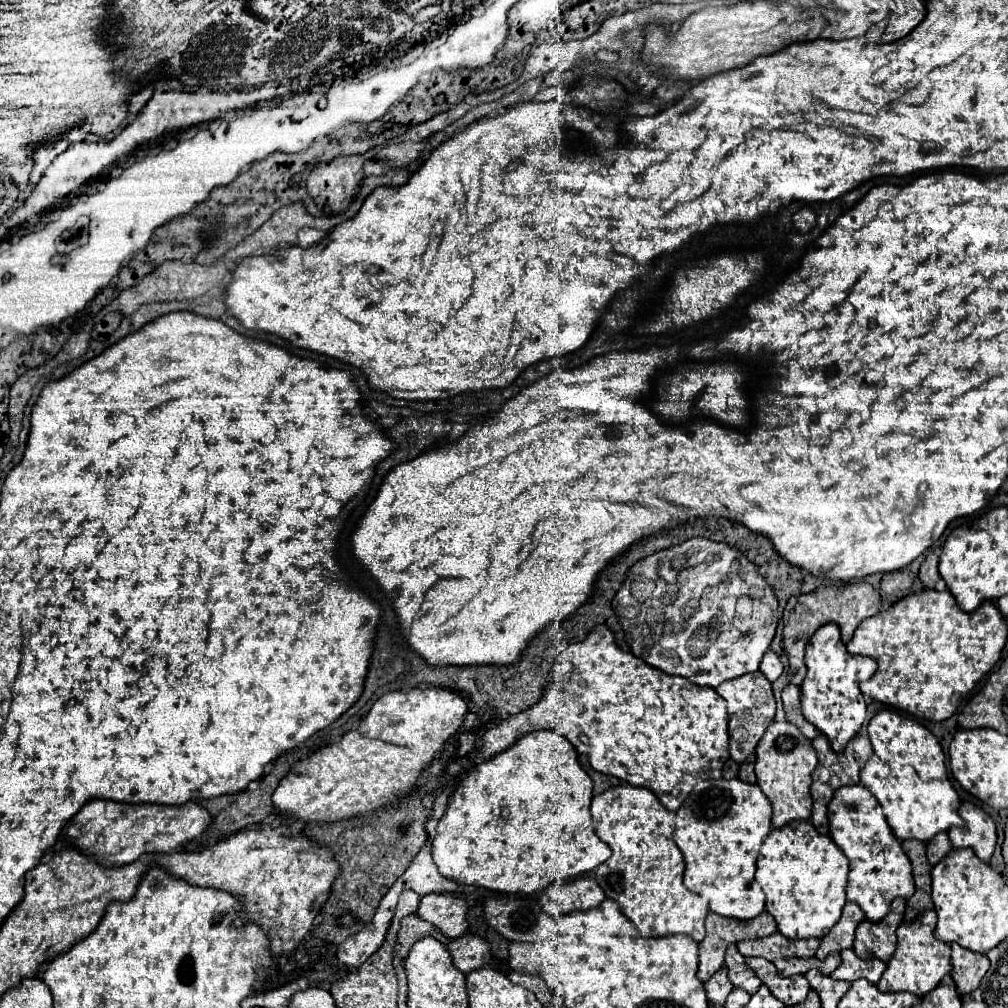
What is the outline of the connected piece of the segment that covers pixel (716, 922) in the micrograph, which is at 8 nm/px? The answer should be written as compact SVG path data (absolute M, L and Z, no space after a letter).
M763 911L759 917L749 921L737 921L737 919L721 917L717 913L709 913L705 925L707 925L707 935L699 943L697 977L701 981L707 981L715 971L723 967L725 949L729 943L739 943L743 939L769 937L777 931L777 923L767 911Z

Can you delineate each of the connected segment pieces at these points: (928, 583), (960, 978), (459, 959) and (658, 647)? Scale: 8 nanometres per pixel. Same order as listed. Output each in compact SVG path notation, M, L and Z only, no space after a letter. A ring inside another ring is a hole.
M927 553L927 557L921 563L919 569L919 579L923 581L925 589L935 589L935 583L939 581L939 569L937 569L939 557L935 553Z
M951 943L951 965L951 977L957 985L957 993L965 995L979 987L989 969L989 959L983 953L975 953L957 943Z
M465 933L463 937L453 939L447 945L447 949L449 949L451 957L453 957L455 967L459 971L463 971L463 973L475 971L479 967L487 967L491 963L489 943L483 937L479 937L479 935Z
M689 539L635 563L613 599L613 609L623 625L631 651L651 667L681 675L701 687L717 687L727 679L755 673L777 629L777 599L757 567L727 543Z

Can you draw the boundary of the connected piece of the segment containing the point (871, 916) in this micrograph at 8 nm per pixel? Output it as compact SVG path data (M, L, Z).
M839 787L829 803L829 835L837 847L849 859L849 881L847 881L847 901L855 901L869 921L881 921L889 913L889 905L895 897L909 899L915 893L911 861L901 849L899 839L895 839L889 829L885 815L877 799L863 787Z

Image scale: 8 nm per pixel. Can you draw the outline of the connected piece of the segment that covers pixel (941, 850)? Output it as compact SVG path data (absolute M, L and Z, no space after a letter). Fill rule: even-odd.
M939 833L927 843L927 859L931 865L939 863L939 859L943 859L949 851L951 851L951 843L947 833Z

